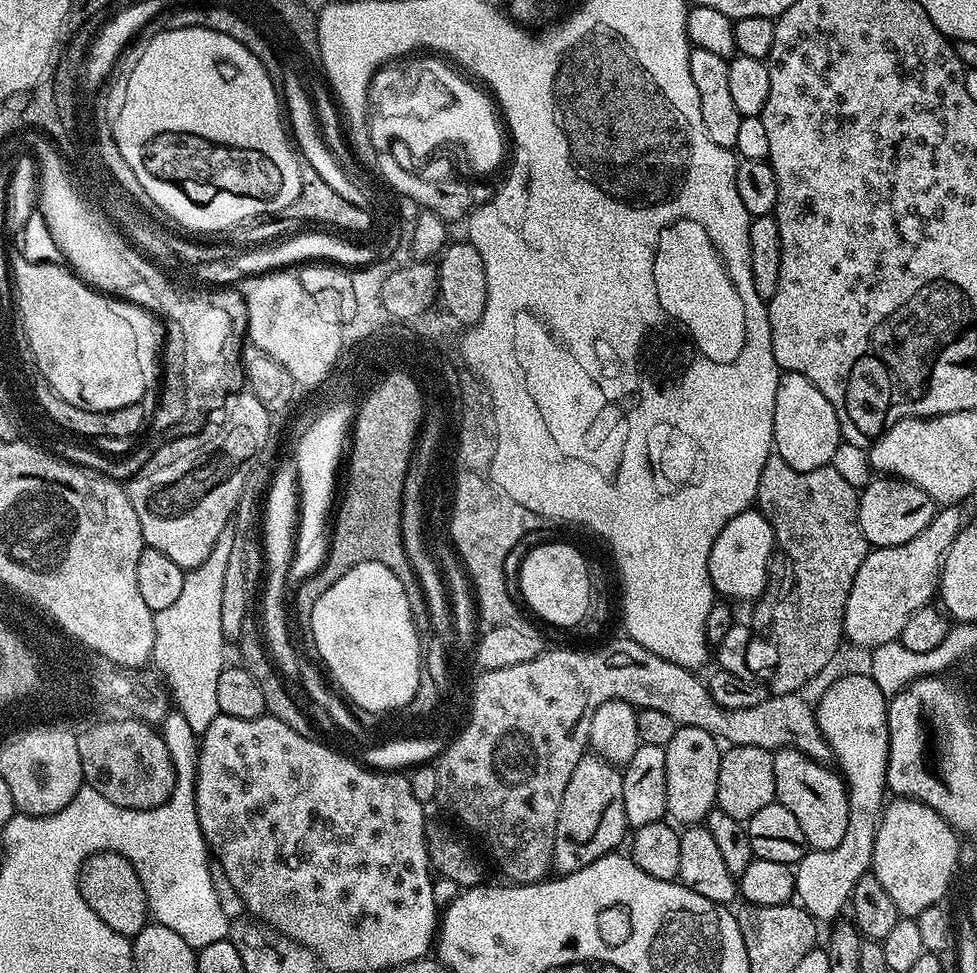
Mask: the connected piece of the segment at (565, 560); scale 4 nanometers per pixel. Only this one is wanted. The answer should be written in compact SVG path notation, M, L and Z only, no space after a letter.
M540 544L530 549L520 564L518 592L523 603L529 609L532 607L546 623L575 629L589 605L591 586L588 563L572 544Z

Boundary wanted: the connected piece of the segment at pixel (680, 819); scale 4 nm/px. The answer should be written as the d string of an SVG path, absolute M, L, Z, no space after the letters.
M686 724L677 727L674 738L670 738L663 749L666 754L667 815L673 816L671 819L680 826L696 826L707 821L716 803L721 745L706 730L698 730L698 726Z

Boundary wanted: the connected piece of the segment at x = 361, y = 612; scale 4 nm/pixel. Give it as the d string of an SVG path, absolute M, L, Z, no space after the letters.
M371 560L353 563L352 568L346 570L334 586L330 586L330 590L314 602L310 631L316 652L328 667L327 675L336 679L337 686L345 692L343 695L356 708L380 714L383 708L405 704L408 696L412 696L412 688L416 688L416 636L412 632L412 624L408 624L404 592L400 592L400 584L393 580L389 568L380 568L379 563L374 564Z

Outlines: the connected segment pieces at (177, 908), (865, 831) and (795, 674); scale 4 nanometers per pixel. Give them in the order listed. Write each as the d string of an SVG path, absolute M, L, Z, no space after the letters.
M172 710L160 724L160 733L166 748L170 751L170 758L175 768L174 790L170 798L162 802L162 806L156 806L150 810L127 810L130 814L129 820L124 822L123 832L126 834L126 847L120 852L130 866L138 874L142 882L142 890L146 890L148 899L148 910L151 919L157 924L174 930L192 948L199 949L202 946L210 946L210 942L228 939L228 926L230 916L224 913L224 904L216 893L216 884L212 881L212 868L208 865L210 853L208 843L198 822L196 778L197 762L199 760L199 737L179 710Z
M864 674L834 681L814 704L818 726L832 747L835 767L848 789L848 825L842 842L834 850L819 854L809 850L794 865L795 899L817 922L835 921L835 916L849 907L858 878L869 875L872 866L876 825L886 807L884 796L888 792L888 701L871 675Z
M775 454L768 457L766 466L762 466L762 478L758 478L758 490L756 491L755 507L770 522L770 526L774 530L774 538L776 539L776 548L778 555L773 559L768 574L768 584L764 587L764 595L760 597L755 605L756 616L762 623L768 624L768 628L772 631L772 636L776 639L776 669L772 672L772 688L771 691L777 696L786 696L796 694L801 691L803 684L808 684L832 659L836 656L840 644L844 640L844 615L846 614L846 598L850 598L850 586L854 574L858 574L858 566L862 566L862 562L868 557L870 545L868 539L862 534L860 523L858 522L858 506L860 505L860 497L858 488L846 482L842 475L838 474L838 470L829 466L827 468L819 468L818 470L806 470L799 472L794 470L794 466L790 466L782 457Z

